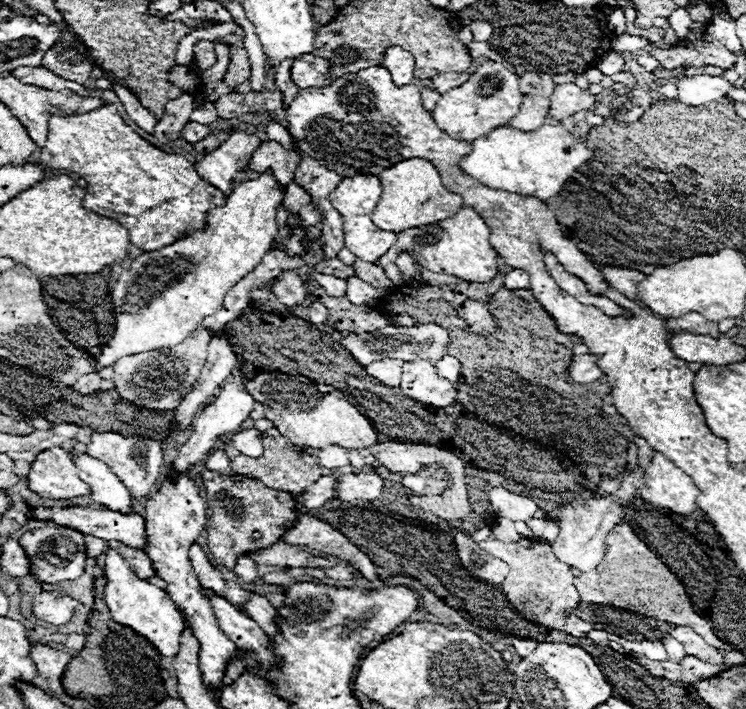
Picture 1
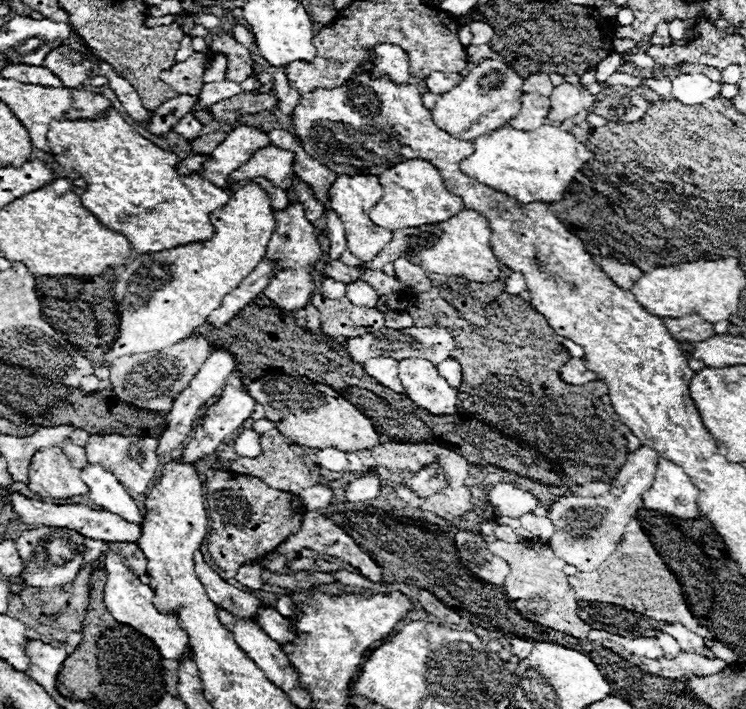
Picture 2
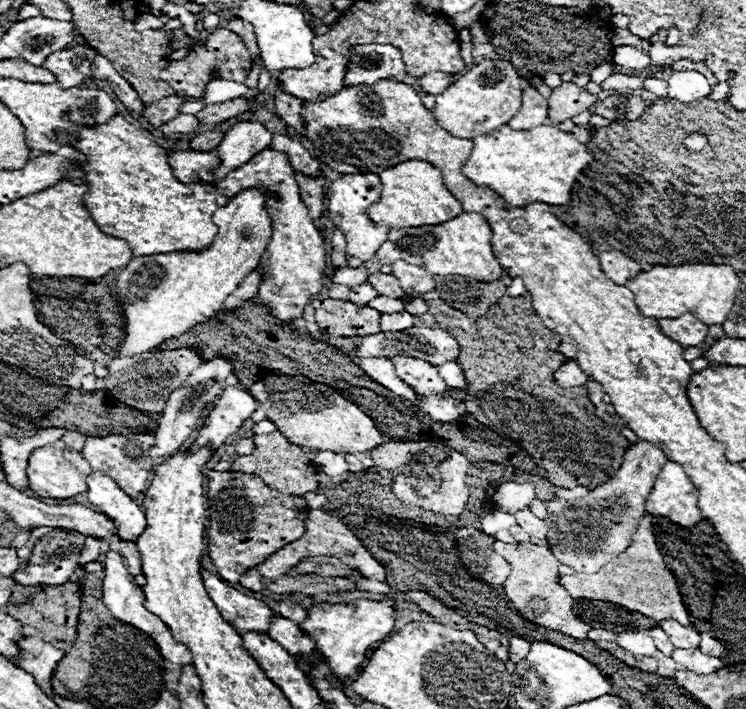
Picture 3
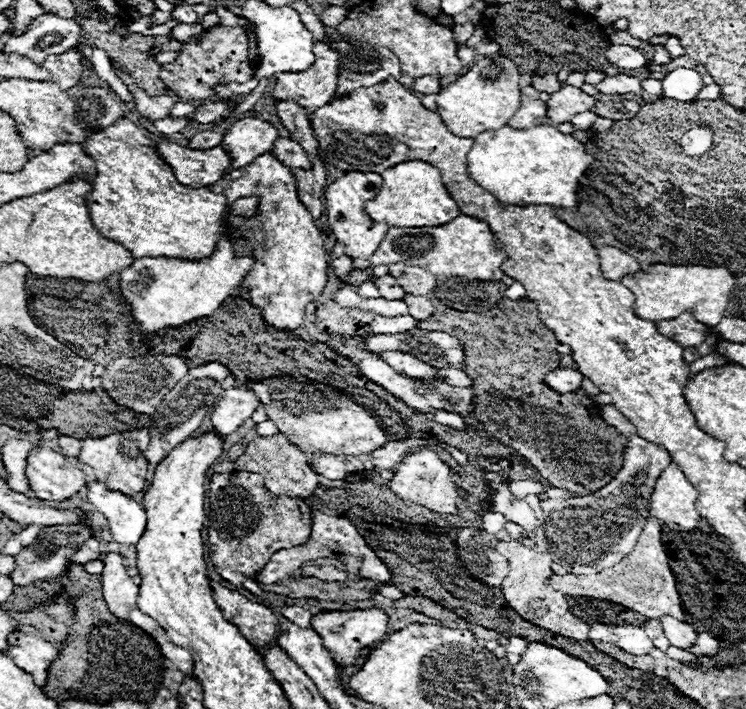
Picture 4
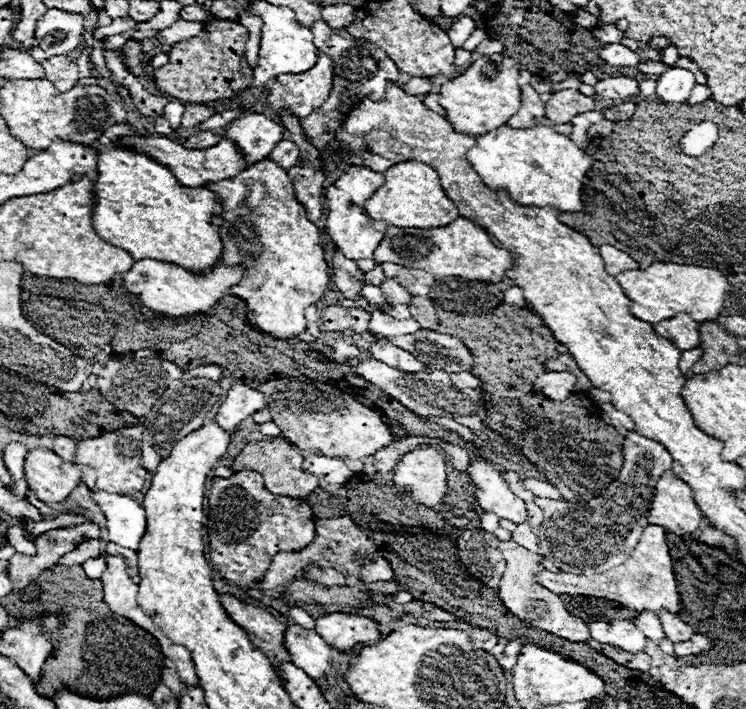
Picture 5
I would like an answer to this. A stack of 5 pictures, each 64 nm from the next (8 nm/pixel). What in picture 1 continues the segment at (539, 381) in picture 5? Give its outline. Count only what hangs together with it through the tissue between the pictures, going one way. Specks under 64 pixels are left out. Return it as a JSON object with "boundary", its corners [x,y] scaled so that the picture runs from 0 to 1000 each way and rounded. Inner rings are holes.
{"boundary":[[[783,499],[783,502],[769,502],[767,513],[761,519],[761,530],[775,539],[775,542],[791,542],[802,533],[807,533],[807,522],[802,516],[796,516],[799,502]]]}

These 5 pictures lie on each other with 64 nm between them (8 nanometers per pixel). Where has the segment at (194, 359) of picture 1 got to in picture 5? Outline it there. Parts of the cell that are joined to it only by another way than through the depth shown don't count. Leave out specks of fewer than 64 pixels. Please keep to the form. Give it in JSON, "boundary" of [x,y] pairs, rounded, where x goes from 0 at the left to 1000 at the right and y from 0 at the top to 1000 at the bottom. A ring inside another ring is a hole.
{"boundary":[[[161,505],[161,508],[147,508],[139,516],[139,522],[131,528],[131,550],[153,575],[164,581],[174,581],[177,587],[193,587],[209,570],[209,564],[217,559],[225,542],[231,536],[239,536],[241,530],[244,522],[225,508]]]}

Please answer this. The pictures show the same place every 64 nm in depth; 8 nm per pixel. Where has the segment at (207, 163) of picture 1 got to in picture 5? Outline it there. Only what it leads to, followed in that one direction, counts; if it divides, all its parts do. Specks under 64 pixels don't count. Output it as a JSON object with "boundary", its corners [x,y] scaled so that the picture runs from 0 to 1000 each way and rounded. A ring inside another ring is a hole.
{"boundary":[[[327,161],[308,172],[303,195],[314,197],[319,209],[324,209],[330,226],[340,231],[340,226],[351,226],[365,214],[367,203],[378,197],[378,186],[381,181],[354,161]]]}

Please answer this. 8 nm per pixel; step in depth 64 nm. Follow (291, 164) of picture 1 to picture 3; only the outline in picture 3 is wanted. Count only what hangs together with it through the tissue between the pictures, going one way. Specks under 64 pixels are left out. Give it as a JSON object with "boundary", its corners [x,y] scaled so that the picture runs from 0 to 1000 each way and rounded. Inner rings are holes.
{"boundary":[[[357,209],[332,231],[311,240],[300,254],[290,257],[287,265],[306,279],[314,279],[319,271],[332,265],[357,265],[359,271],[370,274],[357,279],[357,299],[365,310],[365,333],[346,372],[346,378],[351,378],[351,395],[343,412],[343,423],[359,432],[373,457],[402,451],[408,432],[416,429],[416,423],[434,406],[437,353],[429,324],[421,319],[408,285],[402,282],[399,260],[394,254],[394,237],[386,231],[378,214]]]}

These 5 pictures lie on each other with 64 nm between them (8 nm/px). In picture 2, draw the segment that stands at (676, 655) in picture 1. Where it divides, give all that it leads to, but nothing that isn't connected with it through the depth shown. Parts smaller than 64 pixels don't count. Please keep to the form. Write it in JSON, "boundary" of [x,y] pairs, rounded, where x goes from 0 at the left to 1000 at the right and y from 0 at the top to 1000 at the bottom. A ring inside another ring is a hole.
{"boundary":[[[882,891],[879,903],[882,903],[882,911],[887,914],[887,920],[890,920],[893,928],[906,928],[906,922],[912,920],[912,914],[909,914],[909,906],[901,897],[895,897],[893,891]]]}

